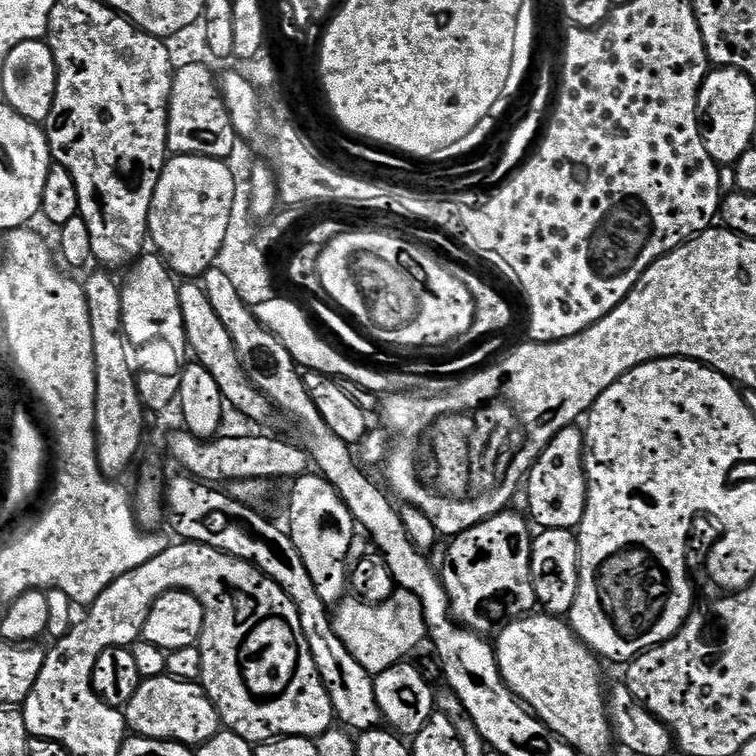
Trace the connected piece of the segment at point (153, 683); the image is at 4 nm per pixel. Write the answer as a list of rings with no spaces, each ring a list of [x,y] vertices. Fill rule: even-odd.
[[[170,675],[141,679],[137,690],[122,708],[127,727],[137,736],[155,740],[173,740],[179,744],[199,746],[209,736],[221,731],[220,712],[199,683],[176,680]]]

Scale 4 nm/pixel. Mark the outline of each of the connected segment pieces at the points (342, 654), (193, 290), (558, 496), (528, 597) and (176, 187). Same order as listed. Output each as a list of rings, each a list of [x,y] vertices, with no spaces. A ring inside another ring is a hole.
[[[179,474],[180,476],[176,476],[171,481],[170,479],[166,484],[166,512],[170,517],[170,524],[172,520],[172,528],[177,532],[179,539],[184,542],[191,542],[193,544],[205,544],[206,546],[210,546],[214,550],[222,550],[226,554],[230,554],[234,558],[238,558],[239,560],[244,560],[247,564],[254,565],[255,568],[258,569],[262,574],[266,574],[270,577],[274,582],[278,582],[278,586],[282,586],[282,590],[286,590],[286,594],[290,599],[294,602],[294,610],[298,610],[298,618],[302,622],[302,634],[306,634],[306,642],[310,646],[310,650],[312,651],[312,657],[314,658],[314,662],[316,663],[316,671],[319,672],[320,677],[322,678],[322,682],[326,686],[326,690],[330,694],[330,702],[332,703],[333,713],[338,714],[339,719],[340,716],[345,720],[346,723],[349,724],[347,727],[349,729],[356,728],[355,730],[359,730],[360,732],[369,732],[371,728],[381,723],[382,717],[380,714],[380,707],[376,704],[376,685],[374,683],[374,676],[369,669],[364,668],[361,664],[356,663],[355,660],[349,658],[348,651],[346,650],[346,646],[343,642],[338,638],[338,634],[335,630],[332,629],[332,616],[330,615],[329,605],[324,604],[322,602],[322,594],[318,594],[318,586],[314,586],[314,578],[310,578],[310,570],[306,570],[306,565],[302,563],[302,554],[298,554],[298,549],[294,547],[294,542],[289,538],[287,531],[283,527],[280,528],[276,524],[271,524],[270,521],[267,520],[264,516],[259,516],[258,513],[252,509],[253,505],[251,503],[236,500],[232,497],[227,491],[219,492],[221,490],[216,486],[209,486],[207,483],[200,482],[198,483],[197,478],[195,476],[191,476],[189,474]]]
[[[184,282],[179,285],[180,305],[182,306],[182,322],[184,323],[184,333],[188,339],[188,347],[195,363],[206,366],[210,370],[214,382],[218,382],[218,390],[222,390],[224,403],[229,409],[241,412],[248,420],[260,424],[263,420],[268,420],[274,413],[274,405],[263,393],[259,391],[248,380],[246,370],[242,368],[235,350],[235,344],[218,314],[214,312],[214,307],[207,297],[207,290],[203,283]],[[196,355],[196,356],[195,356]]]
[[[579,427],[563,428],[542,450],[526,477],[527,515],[540,523],[541,529],[579,529],[586,514],[588,479],[584,473],[584,433]]]
[[[512,511],[498,512],[451,537],[452,545],[444,556],[442,579],[452,616],[461,627],[472,632],[495,633],[498,626],[537,607],[530,574],[534,532],[528,529],[529,521],[523,515]]]
[[[173,155],[165,164],[150,202],[148,240],[161,260],[180,278],[200,278],[211,267],[230,237],[234,177],[225,161],[205,156]]]

